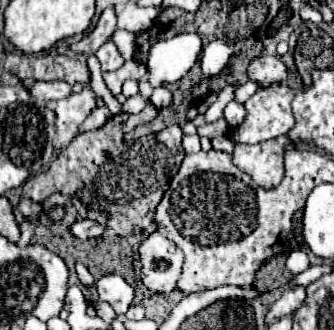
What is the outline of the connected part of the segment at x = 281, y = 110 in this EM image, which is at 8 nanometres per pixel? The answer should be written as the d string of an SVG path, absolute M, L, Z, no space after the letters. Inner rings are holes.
M271 84L257 90L243 106L247 116L243 124L231 130L235 144L257 144L287 134L293 128L291 100L293 90L287 84Z

